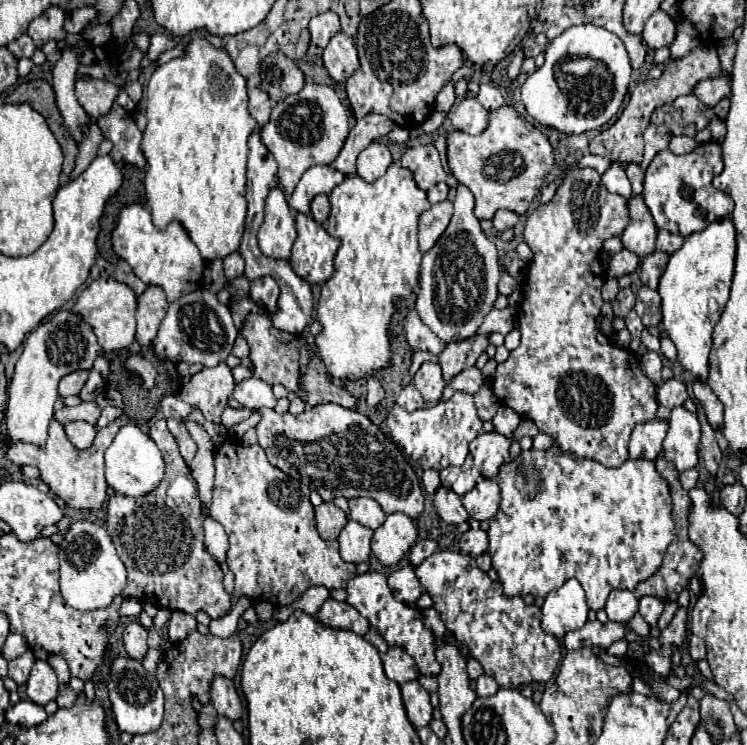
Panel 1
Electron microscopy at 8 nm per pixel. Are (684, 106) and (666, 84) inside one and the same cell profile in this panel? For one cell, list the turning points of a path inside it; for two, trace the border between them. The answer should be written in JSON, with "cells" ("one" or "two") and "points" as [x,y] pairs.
{"cells":"two","points":[[639,164],[643,158],[644,132],[650,125],[654,110],[672,104],[680,96],[694,95]]}

